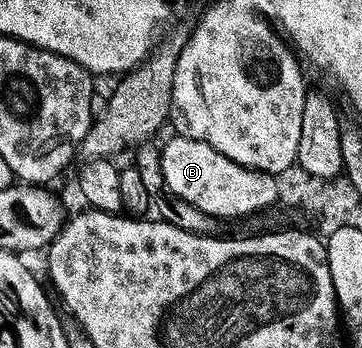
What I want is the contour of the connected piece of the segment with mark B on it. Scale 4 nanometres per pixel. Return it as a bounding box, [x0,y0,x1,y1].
[161,135,280,223]

